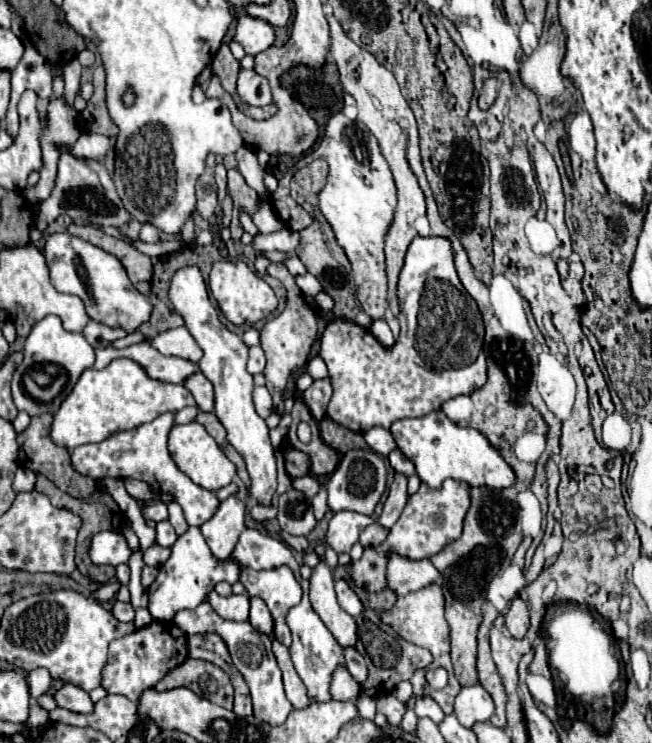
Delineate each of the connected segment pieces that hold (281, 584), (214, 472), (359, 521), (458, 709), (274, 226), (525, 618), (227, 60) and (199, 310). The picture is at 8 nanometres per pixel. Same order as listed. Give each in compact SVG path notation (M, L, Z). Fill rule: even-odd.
M244 567L240 571L240 581L244 583L250 597L260 597L268 605L274 617L274 635L280 643L290 647L292 637L288 625L284 621L288 609L300 603L302 587L294 579L294 573L288 567L268 569L268 571L252 571Z
M192 421L188 425L174 425L170 431L168 449L170 449L170 455L172 455L174 463L178 465L178 469L182 473L186 473L196 485L200 485L208 491L218 491L218 489L226 487L228 483L232 483L232 479L236 477L234 463L220 451L216 441L196 421Z
M340 511L334 513L328 525L326 533L326 543L336 551L336 553L348 553L350 547L358 541L358 535L362 529L366 529L370 523L374 523L372 517L354 513L354 511Z
M480 683L462 687L454 699L454 715L464 727L472 727L478 721L488 721L494 715L494 703L488 691Z
M268 201L260 203L260 209L252 215L252 219L258 225L260 233L274 233L274 231L280 231L284 227L282 221L280 221L280 217L276 215L274 207Z
M516 597L512 603L510 603L510 609L508 609L508 615L504 617L506 619L506 627L510 631L512 637L516 639L522 639L530 627L530 615L528 615L528 605L522 597Z
M228 43L220 45L220 51L212 59L212 67L214 67L214 73L220 77L222 87L236 99L236 82L241 67L239 61L232 57Z
M182 267L176 271L170 283L170 301L174 309L184 317L186 329L204 351L204 357L198 361L204 377L214 385L214 415L226 429L228 443L242 455L248 475L250 475L250 497L260 505L272 505L276 493L276 461L268 437L268 427L264 419L256 413L252 403L254 381L246 371L248 347L240 335L234 335L218 317L216 307L208 297L206 283L198 267Z

